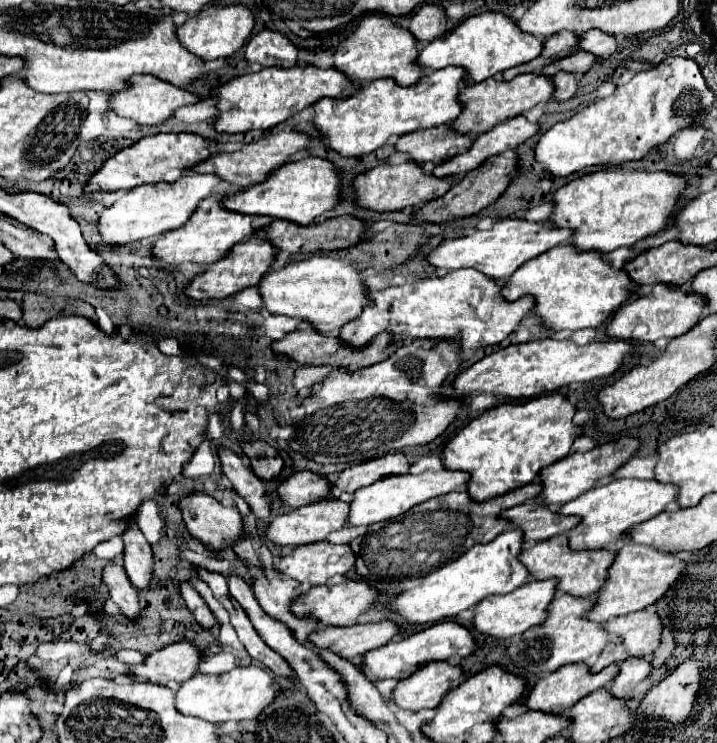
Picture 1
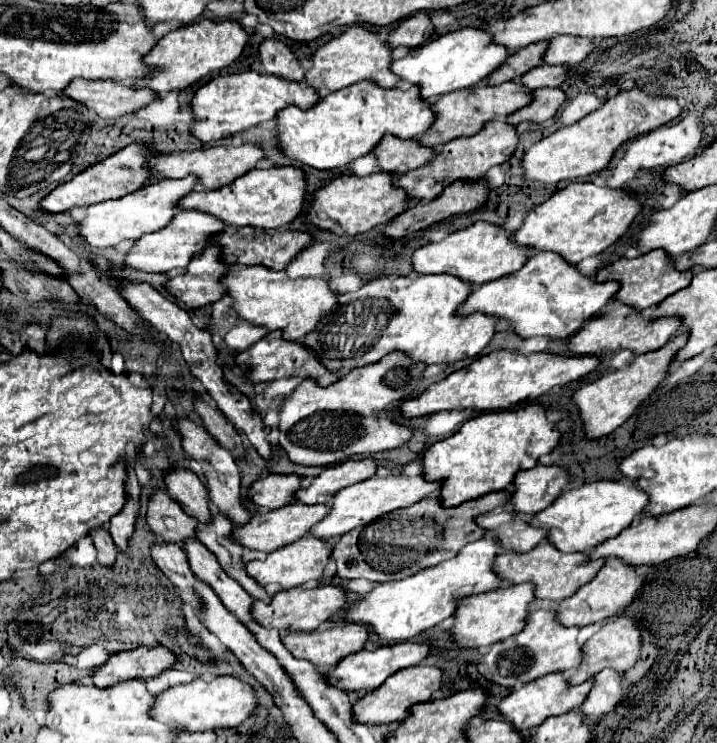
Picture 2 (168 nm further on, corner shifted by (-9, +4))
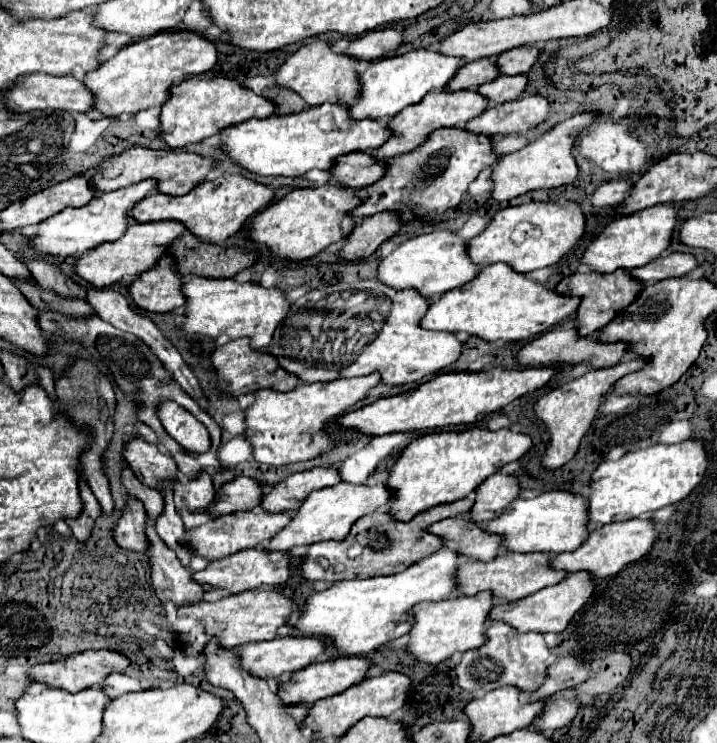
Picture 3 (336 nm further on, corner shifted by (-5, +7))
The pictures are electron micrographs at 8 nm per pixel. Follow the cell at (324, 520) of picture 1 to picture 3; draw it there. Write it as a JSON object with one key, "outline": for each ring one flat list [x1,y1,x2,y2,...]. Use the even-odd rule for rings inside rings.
{"outline":[[265,510,233,512,233,514,211,518,207,524,197,526,193,534,187,534,187,542,195,554,209,558,209,560,217,560,217,558,225,558,225,556,237,554,241,550,253,548,257,544,269,544,271,538,275,536,275,532,283,530,289,522,291,522,291,514,287,514,287,512,283,512,283,514,273,514,273,512,265,512]]}

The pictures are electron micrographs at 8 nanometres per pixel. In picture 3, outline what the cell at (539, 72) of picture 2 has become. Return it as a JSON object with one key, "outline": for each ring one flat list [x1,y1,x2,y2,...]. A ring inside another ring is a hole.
{"outline":[[527,74,499,76,499,80,493,80,489,84,483,84,479,88,479,92,483,92,483,96,487,96,491,100,491,106,495,106,495,104,507,102,507,100,519,98,525,92,527,86,529,86]]}

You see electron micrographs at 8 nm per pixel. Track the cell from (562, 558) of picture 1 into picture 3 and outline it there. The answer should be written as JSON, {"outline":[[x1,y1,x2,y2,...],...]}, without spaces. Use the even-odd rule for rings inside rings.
{"outline":[[501,552,499,558,491,562,483,560,473,560,473,558,463,558,459,560,459,592,471,596,483,590,491,590,495,598,505,598,505,600,521,600,525,596,531,596,547,586,559,584,565,580,569,572,565,570,555,570,551,568,551,556,547,552]]}

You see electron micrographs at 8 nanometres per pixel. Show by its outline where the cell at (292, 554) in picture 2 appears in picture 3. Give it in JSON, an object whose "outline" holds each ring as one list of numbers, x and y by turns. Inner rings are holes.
{"outline":[[255,546,251,550,243,550,239,554,213,560,209,566,201,572,195,572,193,580,197,584,211,584,213,588,225,588,231,592,245,592,245,590,255,590,255,588,271,588,277,584,283,584,291,578,291,554,285,552,279,560,271,560,271,552,265,546]]}

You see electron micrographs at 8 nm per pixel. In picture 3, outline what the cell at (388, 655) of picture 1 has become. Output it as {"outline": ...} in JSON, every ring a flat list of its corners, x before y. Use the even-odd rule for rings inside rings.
{"outline":[[341,656,335,660,327,660,327,662,315,662,299,672,295,672,291,676,291,680,281,682,279,684,279,698,283,704,297,704,297,702,305,702,305,704,313,704,321,698,327,696,335,696,339,692,345,692,349,686,359,684,361,680,367,678,367,672,371,668,371,660,363,658,363,656]]}

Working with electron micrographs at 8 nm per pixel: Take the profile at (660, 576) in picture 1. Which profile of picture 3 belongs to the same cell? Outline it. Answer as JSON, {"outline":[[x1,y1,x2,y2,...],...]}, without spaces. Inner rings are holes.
{"outline":[[581,570,567,576,567,580,561,580,561,584,543,588,527,598,521,598,515,602,499,602,491,612,493,614,491,620,495,618,503,620,521,632,563,632,569,628,575,614,579,614,589,604,595,592,597,592,597,580,593,580,589,572]]}

